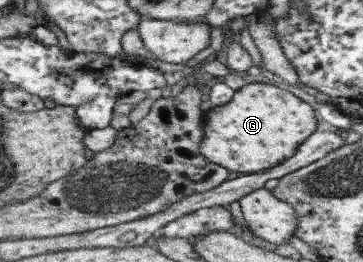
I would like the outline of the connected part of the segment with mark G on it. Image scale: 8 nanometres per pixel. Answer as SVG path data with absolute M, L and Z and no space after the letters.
M261 82L246 83L236 92L233 102L229 102L225 106L217 106L209 114L206 113L206 116L209 116L209 124L205 122L202 153L210 161L243 175L255 174L283 164L287 158L291 158L299 150L305 141L317 133L319 124L317 116L315 116L315 107L310 106L301 98L297 98L295 94L278 88L273 83Z

